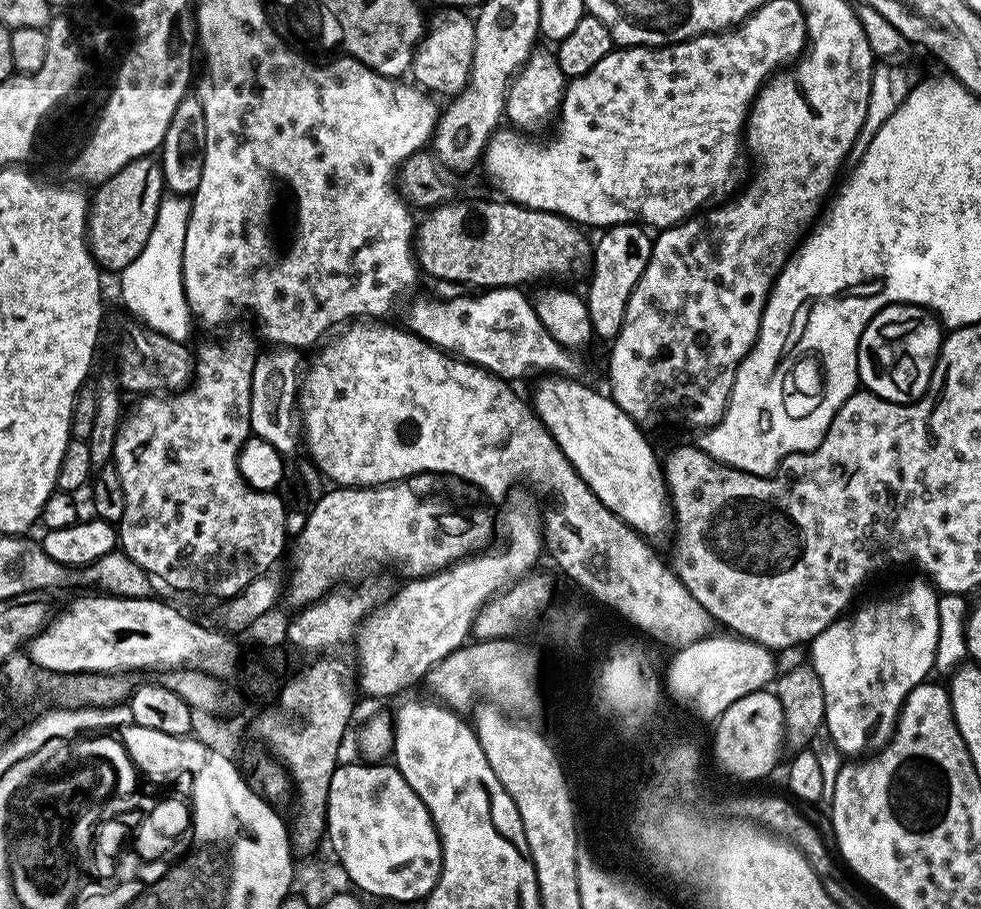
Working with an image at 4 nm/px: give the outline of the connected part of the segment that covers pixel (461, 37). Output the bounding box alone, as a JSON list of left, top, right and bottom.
[410,6,476,98]

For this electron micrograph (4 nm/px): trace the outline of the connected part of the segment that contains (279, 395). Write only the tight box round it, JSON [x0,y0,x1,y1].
[251,346,304,456]

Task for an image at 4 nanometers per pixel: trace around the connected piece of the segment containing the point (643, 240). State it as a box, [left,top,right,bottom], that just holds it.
[586,224,653,342]

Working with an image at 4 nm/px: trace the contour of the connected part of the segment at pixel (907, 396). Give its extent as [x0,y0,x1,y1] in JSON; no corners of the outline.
[856,304,942,404]

